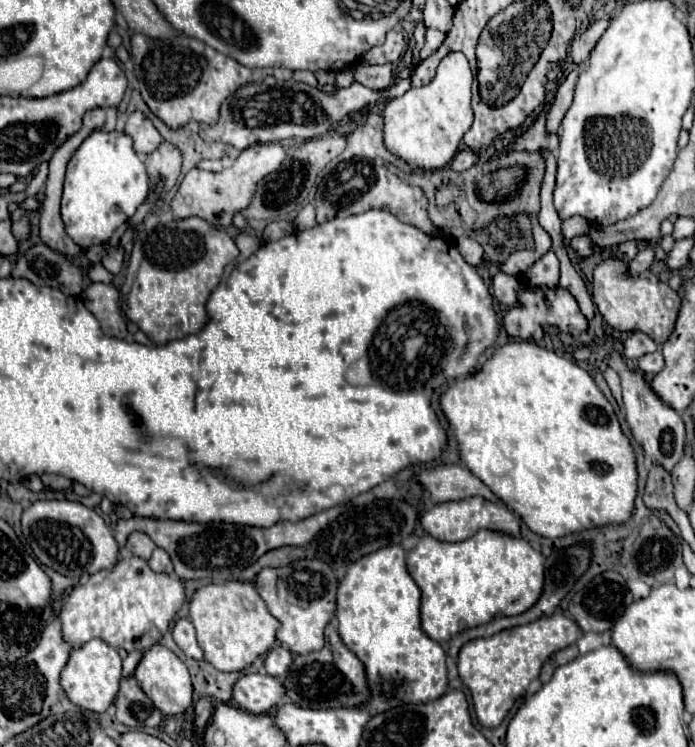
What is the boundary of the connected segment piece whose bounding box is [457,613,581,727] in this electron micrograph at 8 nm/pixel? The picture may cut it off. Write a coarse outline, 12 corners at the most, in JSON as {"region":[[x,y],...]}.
{"region":[[561,613],[465,643],[477,721],[497,727],[543,663],[581,637]]}

